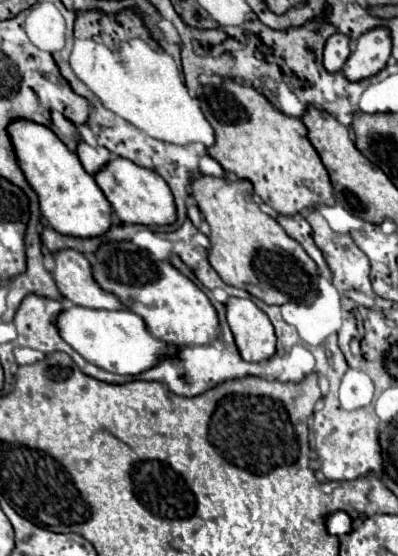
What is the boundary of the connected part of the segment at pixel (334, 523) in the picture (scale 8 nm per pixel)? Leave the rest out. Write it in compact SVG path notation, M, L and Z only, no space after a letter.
M334 512L326 520L326 528L330 534L336 534L336 536L348 534L352 530L352 518L346 512Z

